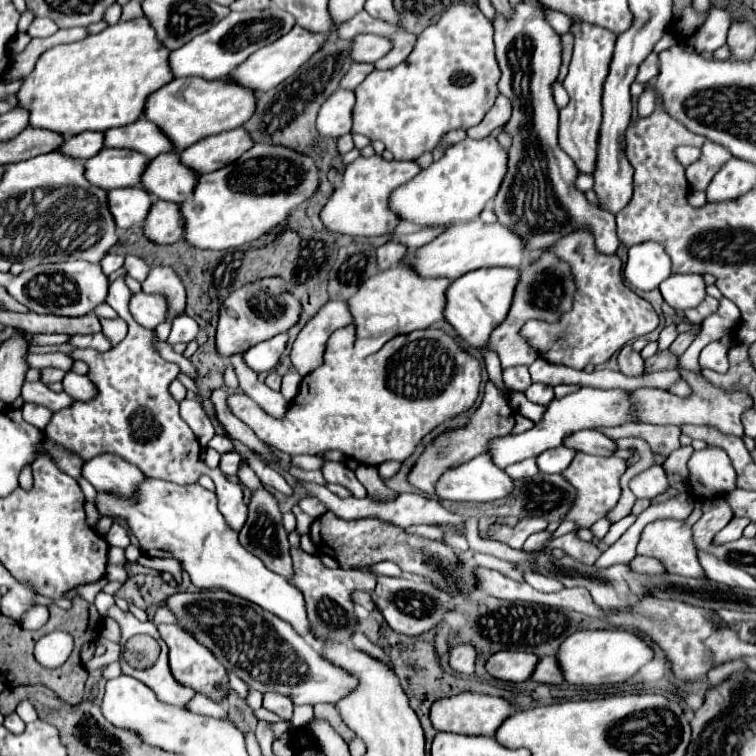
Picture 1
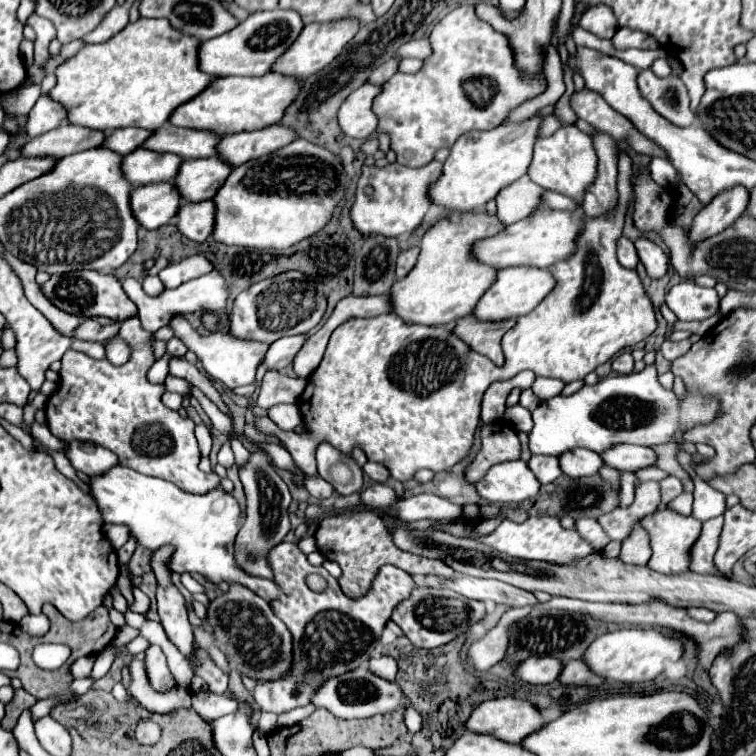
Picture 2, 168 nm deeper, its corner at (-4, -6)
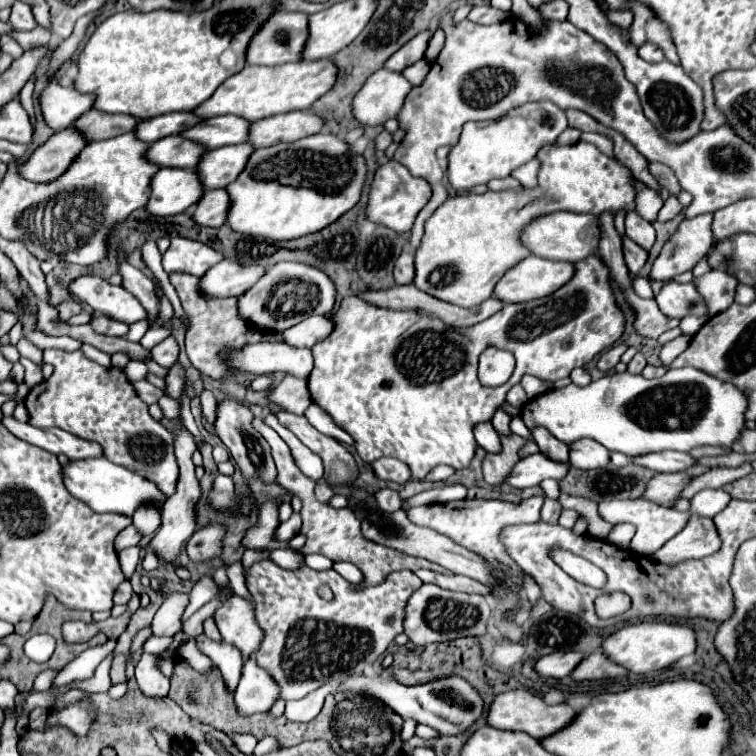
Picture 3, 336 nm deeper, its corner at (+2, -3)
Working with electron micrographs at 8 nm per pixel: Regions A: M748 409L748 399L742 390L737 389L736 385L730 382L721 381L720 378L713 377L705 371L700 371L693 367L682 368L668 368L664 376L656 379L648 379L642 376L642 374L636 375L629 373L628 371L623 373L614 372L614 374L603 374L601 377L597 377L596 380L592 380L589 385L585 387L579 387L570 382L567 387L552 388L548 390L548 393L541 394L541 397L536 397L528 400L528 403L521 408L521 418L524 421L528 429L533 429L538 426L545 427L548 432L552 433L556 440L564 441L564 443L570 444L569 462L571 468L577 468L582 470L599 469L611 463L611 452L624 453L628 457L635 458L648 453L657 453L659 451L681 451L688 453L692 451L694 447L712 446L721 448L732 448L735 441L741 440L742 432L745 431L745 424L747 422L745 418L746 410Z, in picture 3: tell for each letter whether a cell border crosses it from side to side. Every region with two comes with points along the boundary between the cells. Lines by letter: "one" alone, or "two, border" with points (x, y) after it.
A: two, border (570, 444), (582, 437), (589, 437), (597, 440), (610, 452)

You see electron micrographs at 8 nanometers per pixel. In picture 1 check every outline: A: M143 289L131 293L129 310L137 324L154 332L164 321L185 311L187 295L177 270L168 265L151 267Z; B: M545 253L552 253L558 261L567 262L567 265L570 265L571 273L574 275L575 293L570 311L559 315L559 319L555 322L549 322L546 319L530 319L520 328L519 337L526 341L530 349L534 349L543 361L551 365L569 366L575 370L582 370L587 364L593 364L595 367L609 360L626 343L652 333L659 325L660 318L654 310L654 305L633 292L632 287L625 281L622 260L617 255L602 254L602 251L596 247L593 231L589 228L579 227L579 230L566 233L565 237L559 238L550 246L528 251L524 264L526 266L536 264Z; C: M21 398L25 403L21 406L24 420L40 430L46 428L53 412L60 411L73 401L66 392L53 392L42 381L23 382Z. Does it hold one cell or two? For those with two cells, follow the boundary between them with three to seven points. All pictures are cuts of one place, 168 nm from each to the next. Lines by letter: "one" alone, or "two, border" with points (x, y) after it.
A: two, border (141, 290), (160, 292), (167, 297), (170, 306), (166, 317), (167, 320)
B: one
C: two, border (25, 403), (33, 402), (43, 405), (52, 413)

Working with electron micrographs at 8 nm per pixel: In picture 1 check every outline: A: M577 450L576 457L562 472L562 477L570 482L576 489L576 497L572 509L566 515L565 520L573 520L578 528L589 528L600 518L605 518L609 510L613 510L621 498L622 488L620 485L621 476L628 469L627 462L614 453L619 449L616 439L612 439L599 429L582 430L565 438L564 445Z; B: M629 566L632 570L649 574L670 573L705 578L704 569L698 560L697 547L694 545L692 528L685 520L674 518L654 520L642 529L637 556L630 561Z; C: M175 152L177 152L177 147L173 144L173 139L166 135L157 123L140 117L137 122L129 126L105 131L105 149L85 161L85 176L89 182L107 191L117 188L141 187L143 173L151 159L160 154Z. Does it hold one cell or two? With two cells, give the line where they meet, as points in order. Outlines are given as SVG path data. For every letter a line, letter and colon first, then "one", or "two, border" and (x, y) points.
A: two, border (577, 452), (581, 451), (598, 456), (613, 455)
B: two, border (637, 555), (649, 556), (658, 560), (663, 565), (665, 572)
C: two, border (105, 148), (135, 149), (151, 158)

